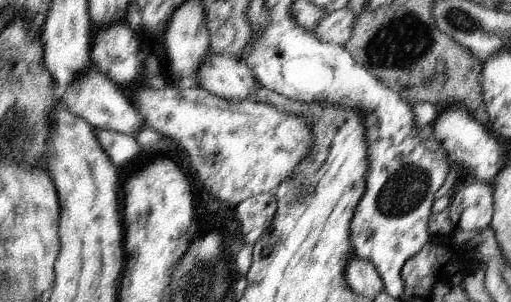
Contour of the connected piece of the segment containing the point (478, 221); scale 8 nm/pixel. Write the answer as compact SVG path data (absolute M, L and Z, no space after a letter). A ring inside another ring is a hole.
M468 181L451 196L449 216L452 229L465 232L490 226L494 211L493 189L489 183Z

